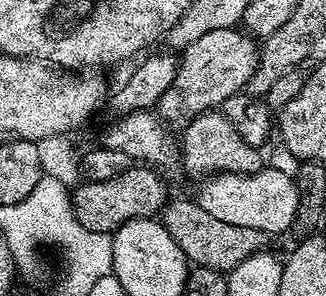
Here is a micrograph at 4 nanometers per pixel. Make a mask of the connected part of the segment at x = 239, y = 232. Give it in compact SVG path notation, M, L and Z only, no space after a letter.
M172 197L161 211L161 226L166 230L168 238L175 241L175 246L181 248L184 259L195 266L213 268L220 272L229 272L241 260L260 253L263 246L269 242L269 236L257 228L241 228L237 224L224 224L209 216L205 208L201 208L198 201L187 198Z

